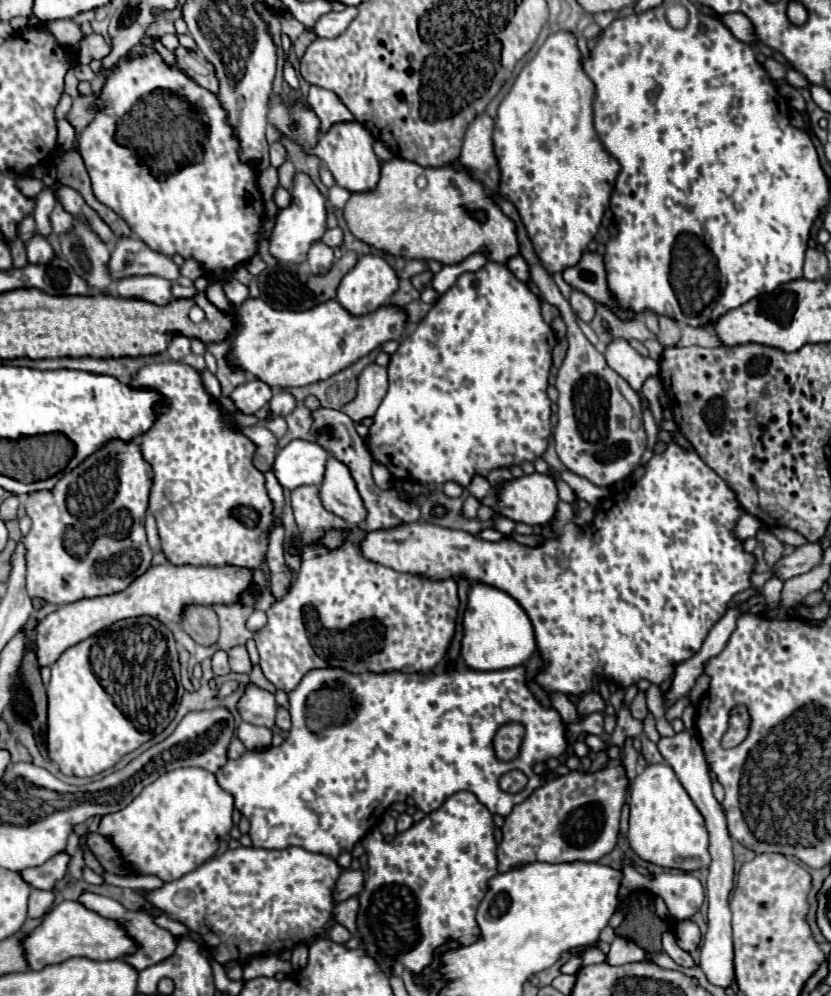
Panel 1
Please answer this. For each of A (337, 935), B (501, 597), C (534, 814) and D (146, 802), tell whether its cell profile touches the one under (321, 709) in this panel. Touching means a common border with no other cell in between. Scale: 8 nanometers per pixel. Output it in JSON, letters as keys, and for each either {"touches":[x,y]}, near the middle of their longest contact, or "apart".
{"A":"apart","B":{"touches":[491,670]},"C":{"touches":[525,798]},"D":{"touches":[224,789]}}

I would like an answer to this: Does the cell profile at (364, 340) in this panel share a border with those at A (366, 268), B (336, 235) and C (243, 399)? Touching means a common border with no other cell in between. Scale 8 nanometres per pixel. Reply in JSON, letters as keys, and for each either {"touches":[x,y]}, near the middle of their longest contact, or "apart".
{"A":{"touches":[357,314]},"B":"apart","C":{"touches":[262,380]}}

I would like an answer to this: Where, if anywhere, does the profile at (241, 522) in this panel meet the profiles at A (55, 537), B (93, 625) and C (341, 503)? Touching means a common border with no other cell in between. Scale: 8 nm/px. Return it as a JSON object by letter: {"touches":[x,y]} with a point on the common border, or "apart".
{"A":{"touches":[152,473]},"B":{"touches":[216,565]},"C":"apart"}

